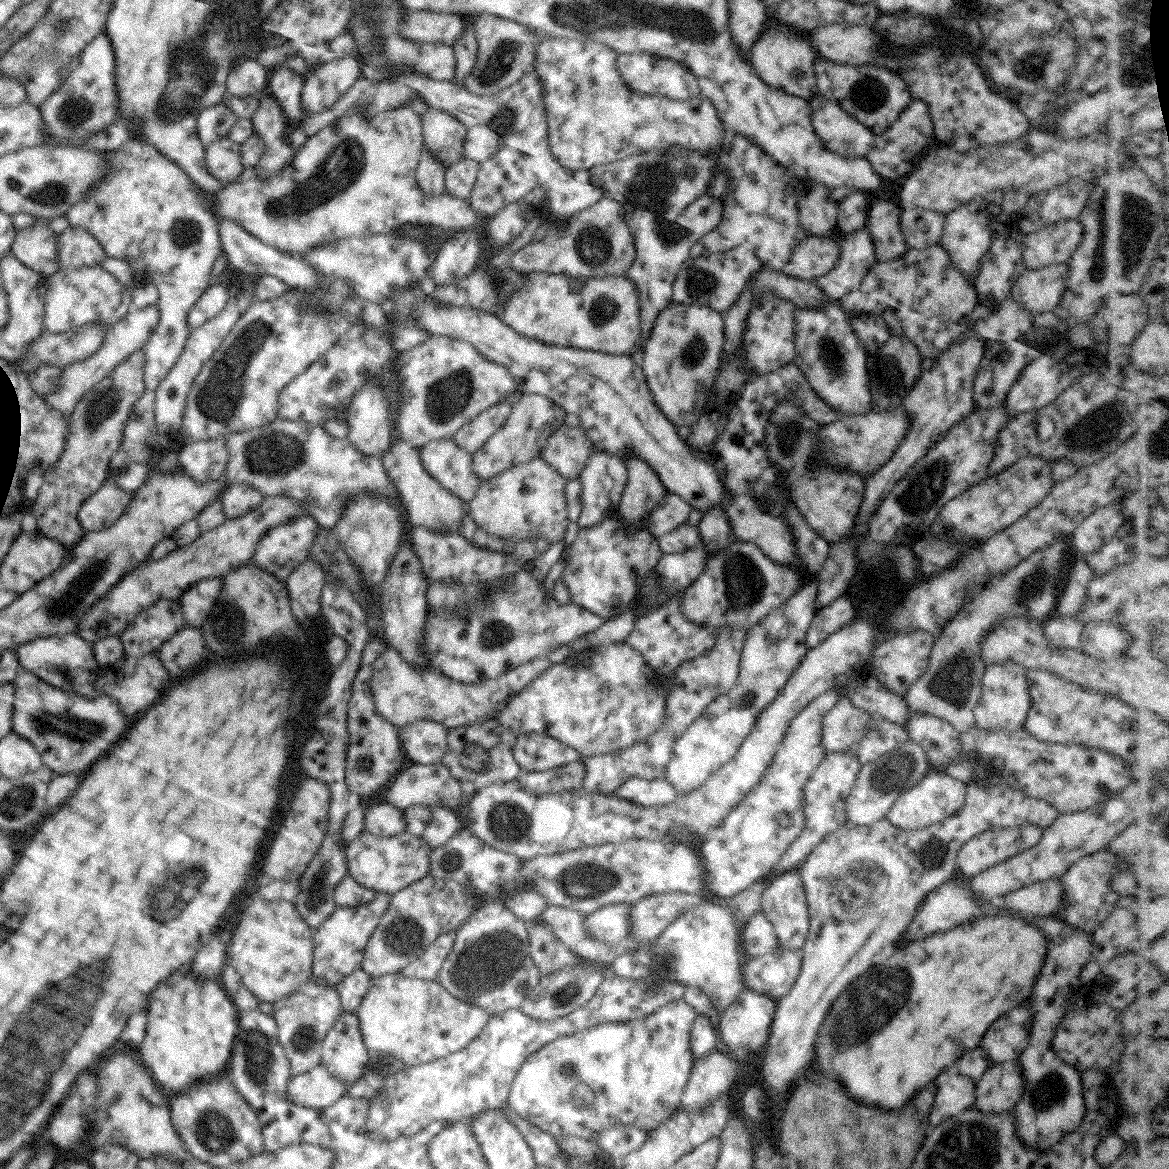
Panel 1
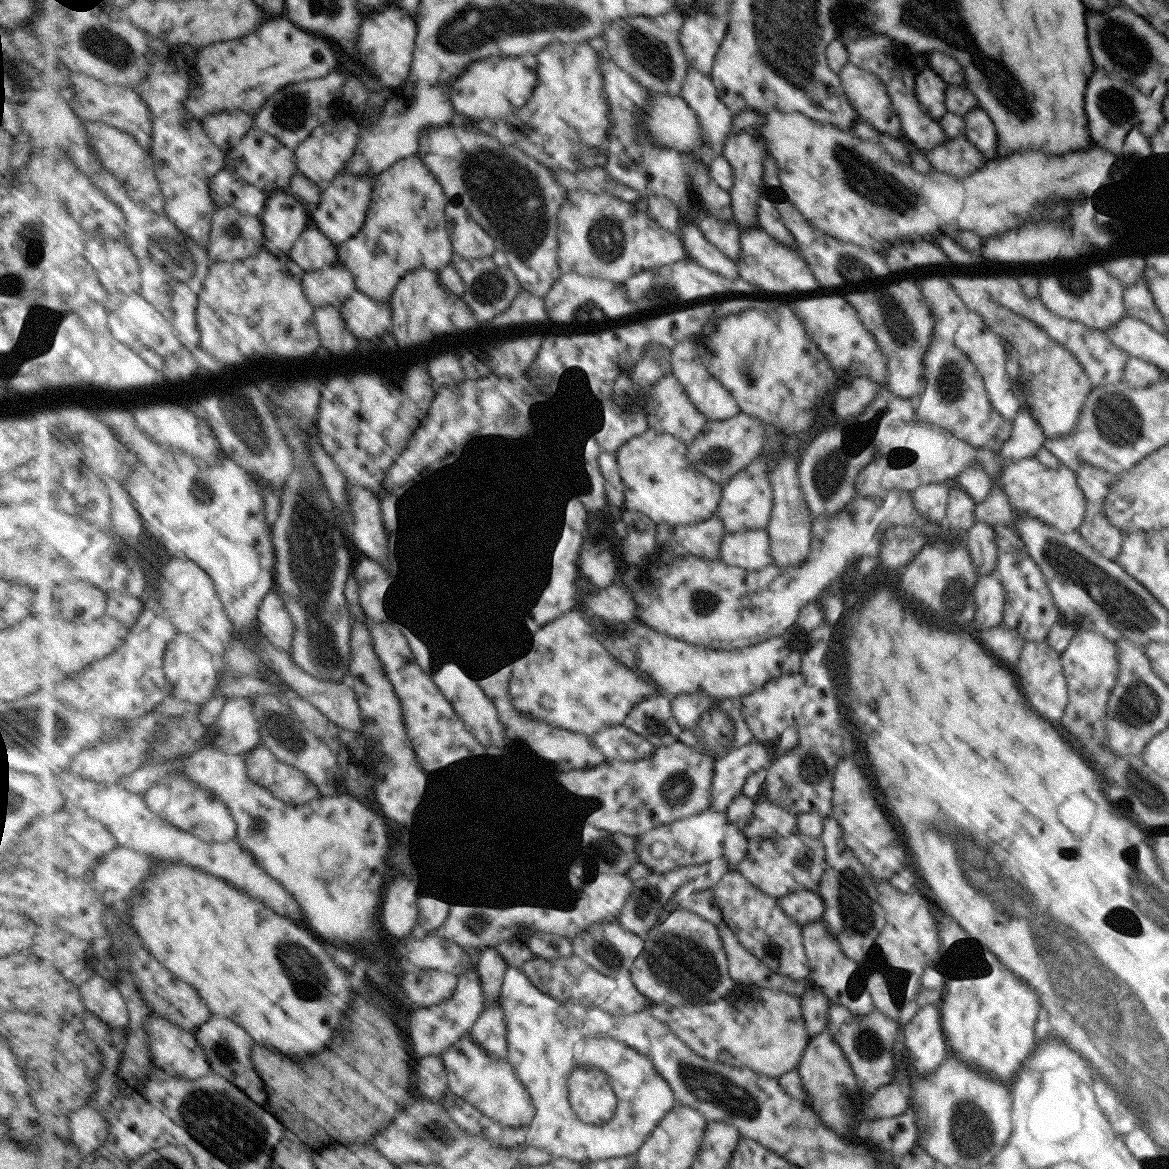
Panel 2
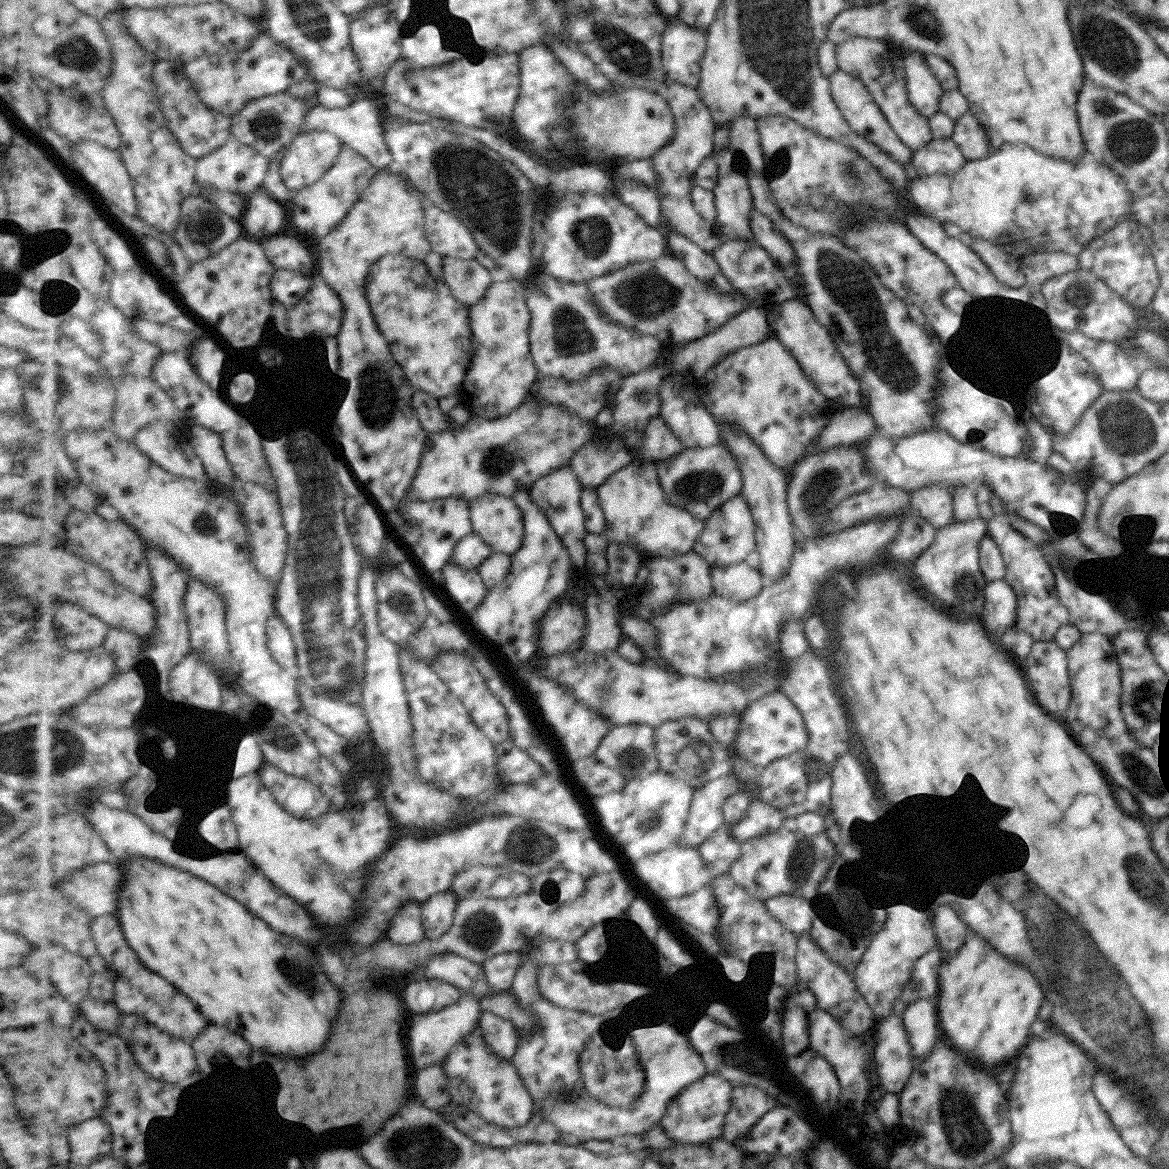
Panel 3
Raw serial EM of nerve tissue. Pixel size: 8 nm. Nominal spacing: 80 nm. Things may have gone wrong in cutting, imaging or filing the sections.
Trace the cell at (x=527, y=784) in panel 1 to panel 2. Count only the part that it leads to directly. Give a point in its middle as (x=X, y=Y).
(x=617, y=743)

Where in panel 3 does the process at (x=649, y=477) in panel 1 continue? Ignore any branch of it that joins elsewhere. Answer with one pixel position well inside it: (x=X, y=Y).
(x=499, y=634)

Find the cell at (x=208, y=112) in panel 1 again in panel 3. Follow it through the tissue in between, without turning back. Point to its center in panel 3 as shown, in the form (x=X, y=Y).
(x=970, y=139)

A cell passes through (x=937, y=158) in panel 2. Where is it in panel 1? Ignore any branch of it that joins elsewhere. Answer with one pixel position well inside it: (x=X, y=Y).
(x=223, y=158)

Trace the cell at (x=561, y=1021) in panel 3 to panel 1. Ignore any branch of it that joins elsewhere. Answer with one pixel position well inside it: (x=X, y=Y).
(x=639, y=1069)

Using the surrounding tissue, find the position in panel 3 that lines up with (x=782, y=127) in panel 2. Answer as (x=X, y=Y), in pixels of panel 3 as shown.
(x=769, y=129)

